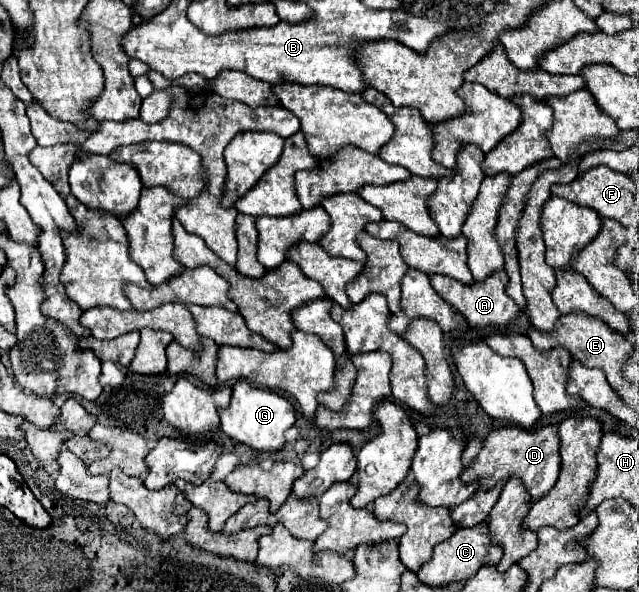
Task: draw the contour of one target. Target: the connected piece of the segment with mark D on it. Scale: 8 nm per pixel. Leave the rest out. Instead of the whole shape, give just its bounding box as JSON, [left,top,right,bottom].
[460,426,560,502]

